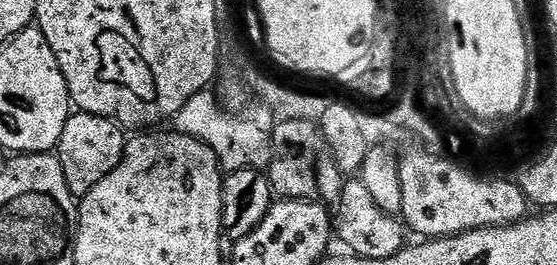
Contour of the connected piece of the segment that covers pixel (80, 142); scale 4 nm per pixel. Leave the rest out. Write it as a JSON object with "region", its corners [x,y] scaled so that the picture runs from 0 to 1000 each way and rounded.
{"region":[[[131,426],[118,483],[111,483],[104,555],[111,649],[129,736],[154,736],[165,721],[169,694],[190,679],[190,664],[197,664],[197,649],[205,649],[205,634],[212,634],[212,619],[223,600],[224,547],[224,494],[206,460],[167,430]]]}

